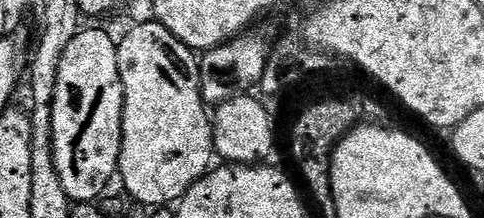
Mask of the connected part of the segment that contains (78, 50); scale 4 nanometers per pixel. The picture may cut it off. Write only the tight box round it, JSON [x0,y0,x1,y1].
[52,28,122,201]

